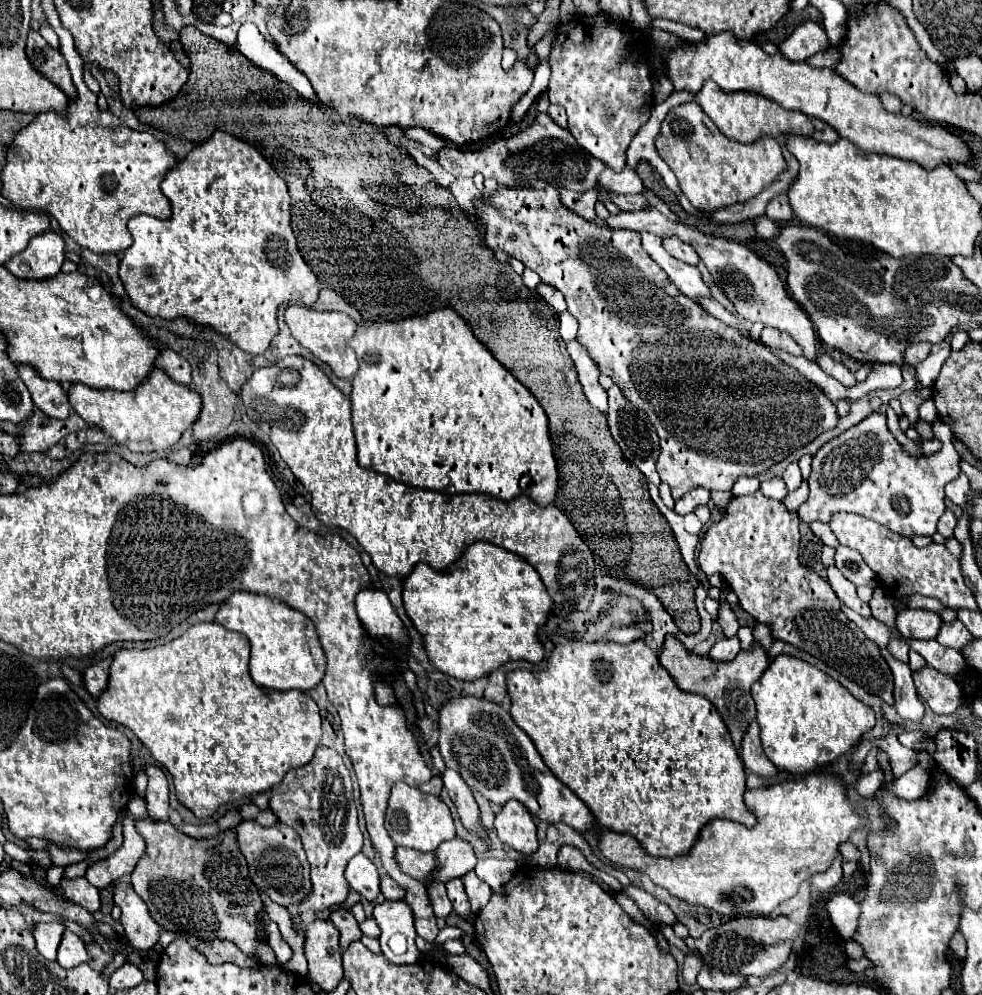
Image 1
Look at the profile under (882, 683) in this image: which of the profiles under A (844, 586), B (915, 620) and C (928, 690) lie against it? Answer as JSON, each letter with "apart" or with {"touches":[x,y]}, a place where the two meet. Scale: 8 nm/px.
{"A":{"touches":[833,590]},"B":"apart","C":"apart"}

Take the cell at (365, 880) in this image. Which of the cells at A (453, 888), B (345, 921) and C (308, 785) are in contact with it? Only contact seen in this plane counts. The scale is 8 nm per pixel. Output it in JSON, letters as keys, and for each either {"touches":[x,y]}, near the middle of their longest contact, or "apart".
{"A":"apart","B":"apart","C":{"touches":[346,867]}}

